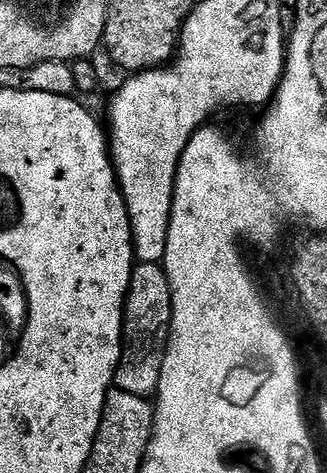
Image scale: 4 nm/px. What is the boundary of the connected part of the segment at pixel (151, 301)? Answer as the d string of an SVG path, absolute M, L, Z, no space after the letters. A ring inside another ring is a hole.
M137 262L132 269L128 296L124 298L123 342L114 380L115 390L148 399L155 396L164 364L164 349L172 321L172 294L163 266Z

